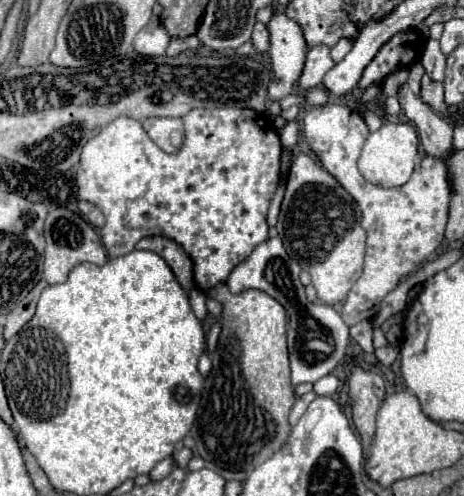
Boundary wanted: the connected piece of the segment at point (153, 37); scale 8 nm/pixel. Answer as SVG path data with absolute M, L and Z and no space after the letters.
M151 20L137 36L133 42L133 48L141 56L163 56L171 38L161 26L159 20Z

